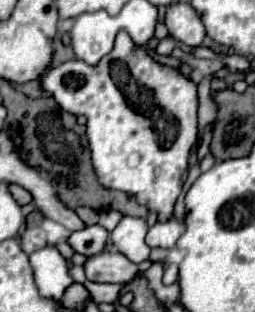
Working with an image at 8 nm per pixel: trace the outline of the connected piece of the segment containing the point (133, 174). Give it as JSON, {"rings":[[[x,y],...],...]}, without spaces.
{"rings":[[[120,30],[112,52],[96,66],[82,60],[64,62],[42,76],[42,88],[56,98],[62,110],[84,114],[88,118],[86,136],[90,142],[94,170],[102,186],[134,196],[140,204],[156,210],[158,220],[170,218],[174,202],[188,176],[190,150],[198,138],[198,84],[186,78],[178,68],[156,62],[148,46],[136,46],[136,42]]]}

